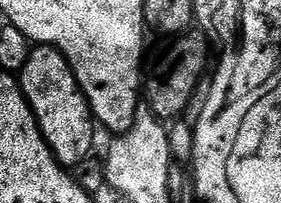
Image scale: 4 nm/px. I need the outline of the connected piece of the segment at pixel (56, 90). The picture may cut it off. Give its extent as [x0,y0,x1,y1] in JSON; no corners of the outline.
[18,46,94,165]

